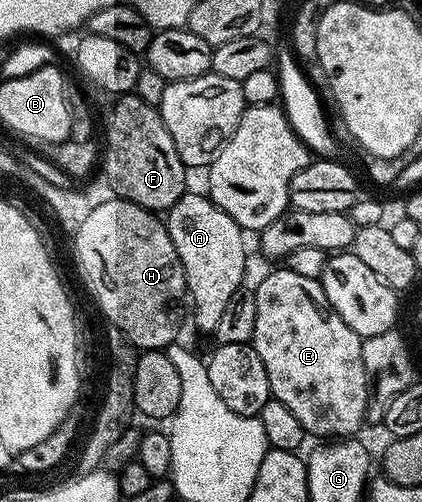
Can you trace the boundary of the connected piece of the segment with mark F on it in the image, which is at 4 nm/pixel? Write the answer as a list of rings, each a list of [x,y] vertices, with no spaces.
[[[129,92],[115,99],[116,107],[108,118],[108,143],[102,146],[103,173],[116,190],[119,197],[133,202],[153,212],[166,212],[182,195],[186,193],[186,172],[184,162],[178,156],[178,148],[174,148],[174,140],[170,132],[166,132],[166,124],[160,118],[157,107],[146,104],[137,98],[135,93]]]

